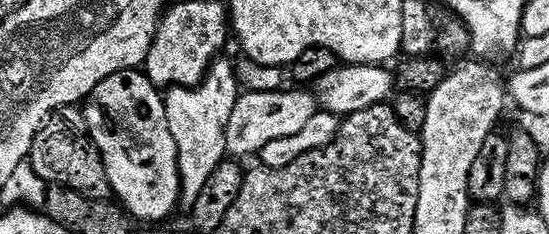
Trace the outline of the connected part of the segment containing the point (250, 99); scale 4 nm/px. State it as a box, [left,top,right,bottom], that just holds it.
[226,88,320,158]

